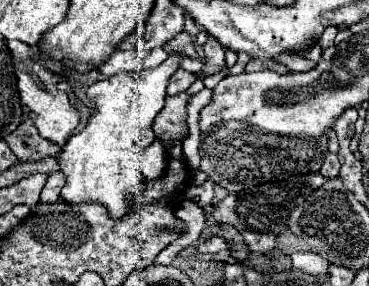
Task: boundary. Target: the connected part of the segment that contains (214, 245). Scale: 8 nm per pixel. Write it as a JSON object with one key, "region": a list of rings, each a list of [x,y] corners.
{"region":[[[213,236],[213,238],[205,240],[205,242],[199,246],[199,250],[201,250],[201,252],[211,252],[211,254],[223,252],[225,248],[229,248],[229,244],[227,244],[227,240],[225,240],[223,236]]]}

